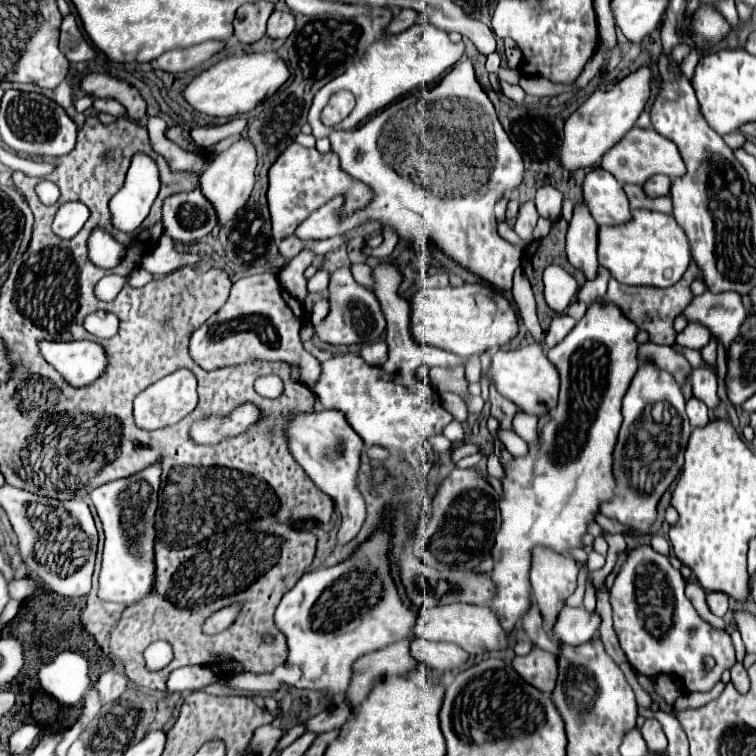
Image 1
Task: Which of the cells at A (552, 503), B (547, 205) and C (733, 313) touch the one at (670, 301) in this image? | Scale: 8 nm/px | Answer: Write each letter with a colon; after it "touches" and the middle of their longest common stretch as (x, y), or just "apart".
A: touches (621, 313)
B: apart
C: touches (687, 305)

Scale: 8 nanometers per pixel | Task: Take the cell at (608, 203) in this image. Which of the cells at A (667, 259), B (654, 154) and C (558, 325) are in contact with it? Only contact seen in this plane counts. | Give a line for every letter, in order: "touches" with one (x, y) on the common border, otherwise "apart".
A: touches (620, 223)
B: touches (611, 173)
C: apart

